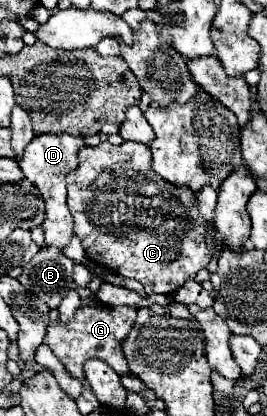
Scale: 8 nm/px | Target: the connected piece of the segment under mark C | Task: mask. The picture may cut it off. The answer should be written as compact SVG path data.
M104 141L96 147L80 149L78 167L66 177L68 209L74 217L74 233L82 241L88 259L122 277L140 281L148 295L172 295L186 279L196 277L196 273L210 263L212 253L206 247L208 223L198 213L196 195L190 189L176 189L162 177L156 177L150 161L150 147L136 141L126 141L120 147Z

